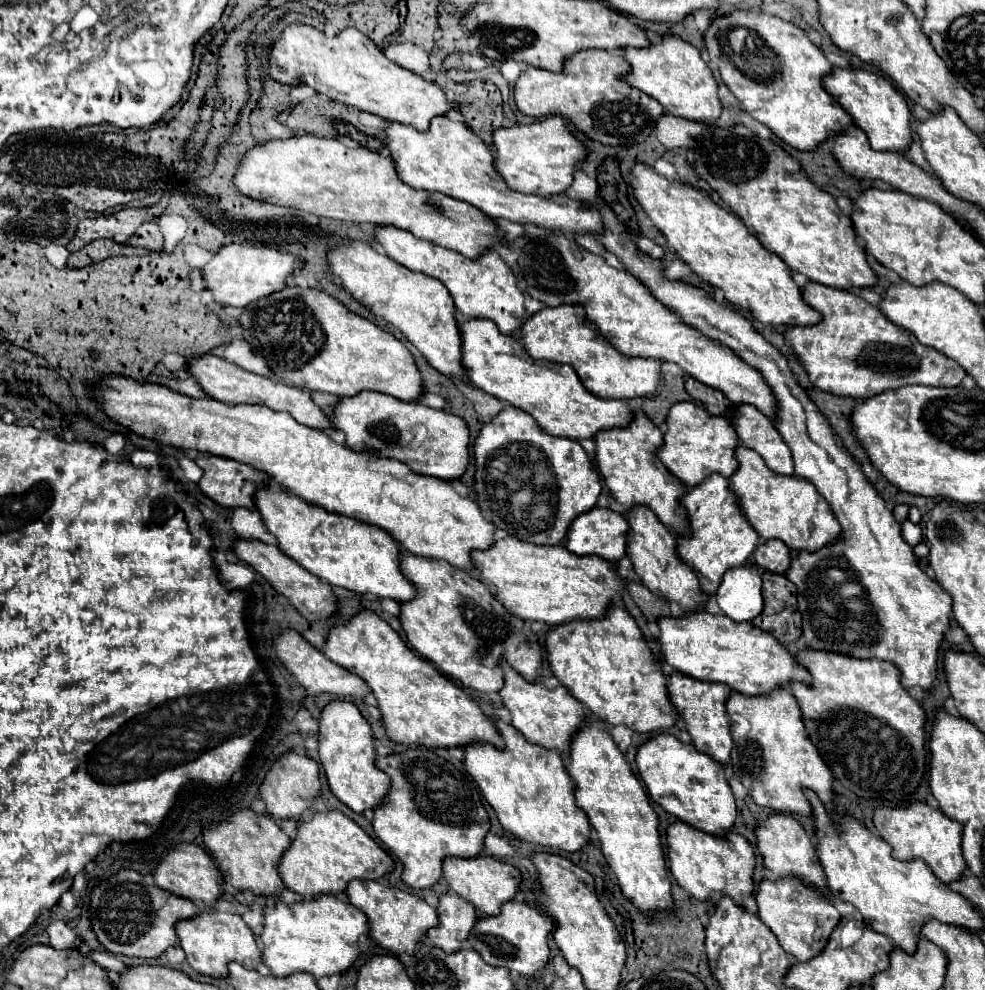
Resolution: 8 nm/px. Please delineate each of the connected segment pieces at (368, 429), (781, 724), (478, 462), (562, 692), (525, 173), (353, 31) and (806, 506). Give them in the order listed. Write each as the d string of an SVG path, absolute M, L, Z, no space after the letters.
M359 392L339 398L331 418L333 428L343 430L347 446L361 450L363 446L383 450L387 458L397 458L417 474L437 478L459 478L469 464L469 430L463 418L423 406L419 402L403 402L379 392Z
M779 686L761 696L745 696L733 690L725 706L729 714L737 712L751 724L751 730L733 744L731 766L733 772L741 776L741 784L749 790L749 796L757 806L765 806L775 812L811 816L811 806L801 792L801 788L811 788L829 810L833 808L833 776L817 748L809 742L797 700L787 686Z
M507 406L491 422L483 424L475 438L473 456L475 456L473 488L477 492L477 504L481 512L497 528L503 528L505 532L523 542L531 542L537 546L559 544L565 538L573 518L577 518L583 512L589 512L597 504L597 498L601 494L599 474L595 472L591 458L581 448L581 444L571 438L559 438L541 432L529 414L515 406Z
M505 660L499 662L505 678L505 686L499 692L499 698L503 706L511 712L511 724L515 730L519 730L527 742L541 744L543 748L551 748L557 752L569 752L569 740L571 734L577 732L577 728L583 724L585 718L585 706L569 694L565 686L559 686L557 690L549 690L543 682L527 682L519 672L515 672Z
M551 116L529 126L497 128L493 132L493 158L495 170L511 190L537 196L557 196L571 186L573 172L585 158L585 148L573 138L563 118Z
M291 24L283 30L275 46L269 48L267 72L281 84L309 86L319 96L327 96L333 102L351 104L385 120L411 124L417 130L427 130L433 116L447 114L453 108L437 84L385 58L385 54L357 28L345 28L335 36L327 36L309 24Z
M745 446L735 448L735 458L739 462L739 468L729 478L729 490L737 496L745 518L763 540L777 538L783 540L789 548L813 552L839 536L841 526L837 518L833 516L827 500L817 494L811 482L799 480L797 476L775 474L765 466L763 458L757 452Z

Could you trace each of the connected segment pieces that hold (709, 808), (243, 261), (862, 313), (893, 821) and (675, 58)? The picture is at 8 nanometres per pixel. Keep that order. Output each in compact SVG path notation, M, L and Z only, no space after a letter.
M657 734L637 750L637 770L653 802L671 816L707 834L723 836L735 822L735 798L725 780L723 766L671 734Z
M227 244L221 246L213 254L213 258L203 266L201 278L205 282L205 288L213 294L213 298L219 304L243 308L257 298L263 298L267 294L285 288L285 278L289 278L297 266L301 266L301 260L293 258L291 254L281 254L263 246L259 248L259 246Z
M809 282L801 288L801 294L821 314L821 322L813 326L785 326L783 336L813 386L835 396L861 400L907 384L957 386L963 380L965 370L957 362L935 348L923 346L909 330L887 320L877 306L863 298L817 282Z
M913 802L909 806L899 808L887 808L879 806L873 814L873 824L879 832L879 836L891 844L893 856L899 860L913 860L921 858L933 874L941 882L953 882L959 880L965 870L965 860L961 856L961 830L963 826L951 818L947 818L941 810L935 810L927 806L925 802Z
M661 34L661 42L651 42L645 48L623 48L623 58L631 64L631 70L623 76L623 82L629 84L631 88L637 88L649 96L653 96L665 112L687 118L687 120L717 120L721 116L721 102L717 96L717 82L713 78L711 68L703 62L699 50L691 44L687 44L683 38L675 36L675 34Z

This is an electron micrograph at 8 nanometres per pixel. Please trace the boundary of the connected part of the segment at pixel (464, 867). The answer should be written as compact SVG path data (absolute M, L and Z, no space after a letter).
M447 856L443 860L443 876L449 888L459 894L463 900L471 902L483 916L495 916L503 902L511 900L521 882L519 870L511 864L505 864L493 856L475 856L475 858L455 858Z

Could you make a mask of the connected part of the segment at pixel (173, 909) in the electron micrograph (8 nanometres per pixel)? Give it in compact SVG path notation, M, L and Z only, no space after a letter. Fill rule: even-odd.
M121 870L115 878L103 880L91 890L91 930L95 932L101 946L113 954L125 954L125 956L137 956L137 958L157 958L161 956L169 946L177 944L175 934L175 922L183 918L191 918L199 914L201 908L181 898L173 892L167 892L163 888L157 888L155 884L147 884L139 874L133 870ZM117 894L129 894L127 904L113 904Z

